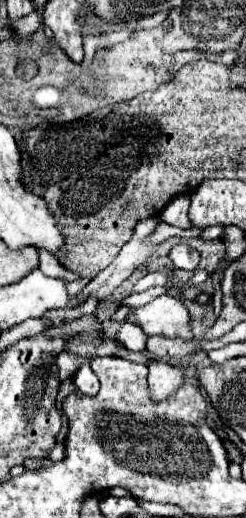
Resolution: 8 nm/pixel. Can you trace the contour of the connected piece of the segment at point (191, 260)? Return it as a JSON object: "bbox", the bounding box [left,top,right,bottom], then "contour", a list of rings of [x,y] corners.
{"bbox":[169,245,199,269],"contour":[[[175,245],[169,253],[171,261],[175,263],[175,267],[179,269],[197,269],[199,265],[199,251],[189,247],[189,245]]]}

